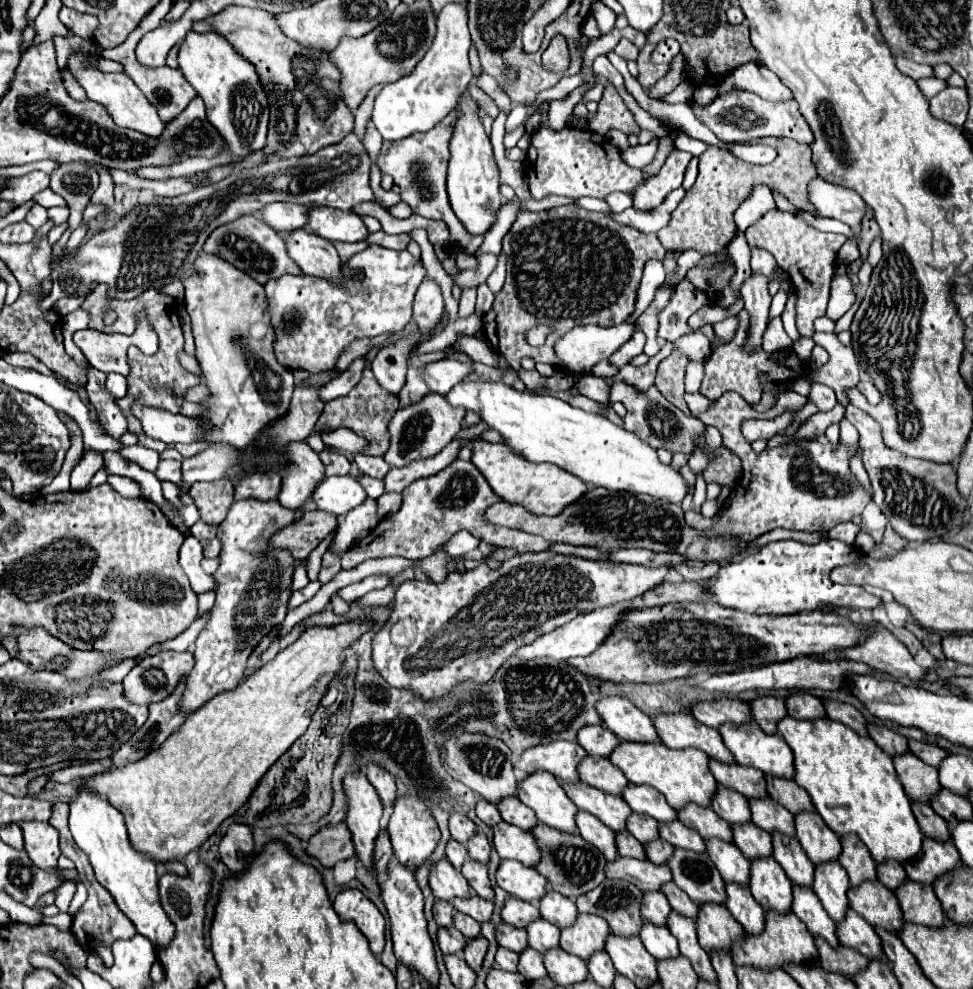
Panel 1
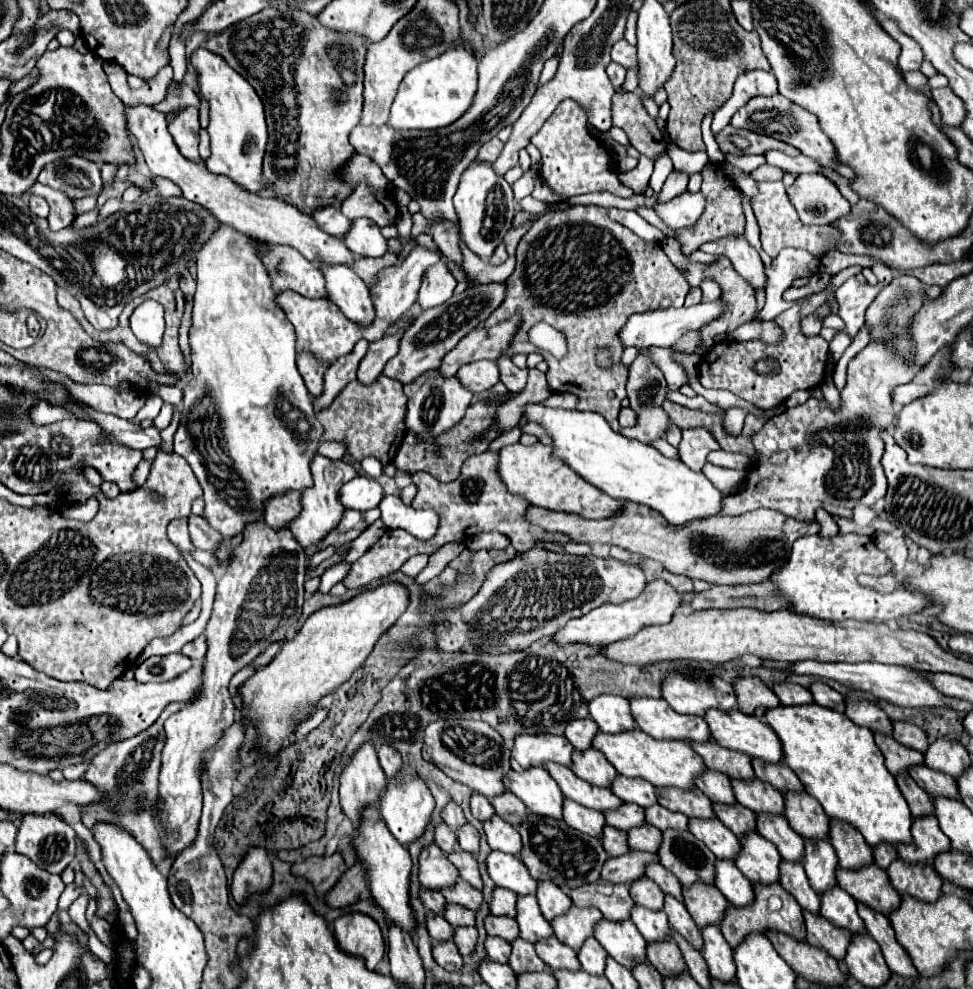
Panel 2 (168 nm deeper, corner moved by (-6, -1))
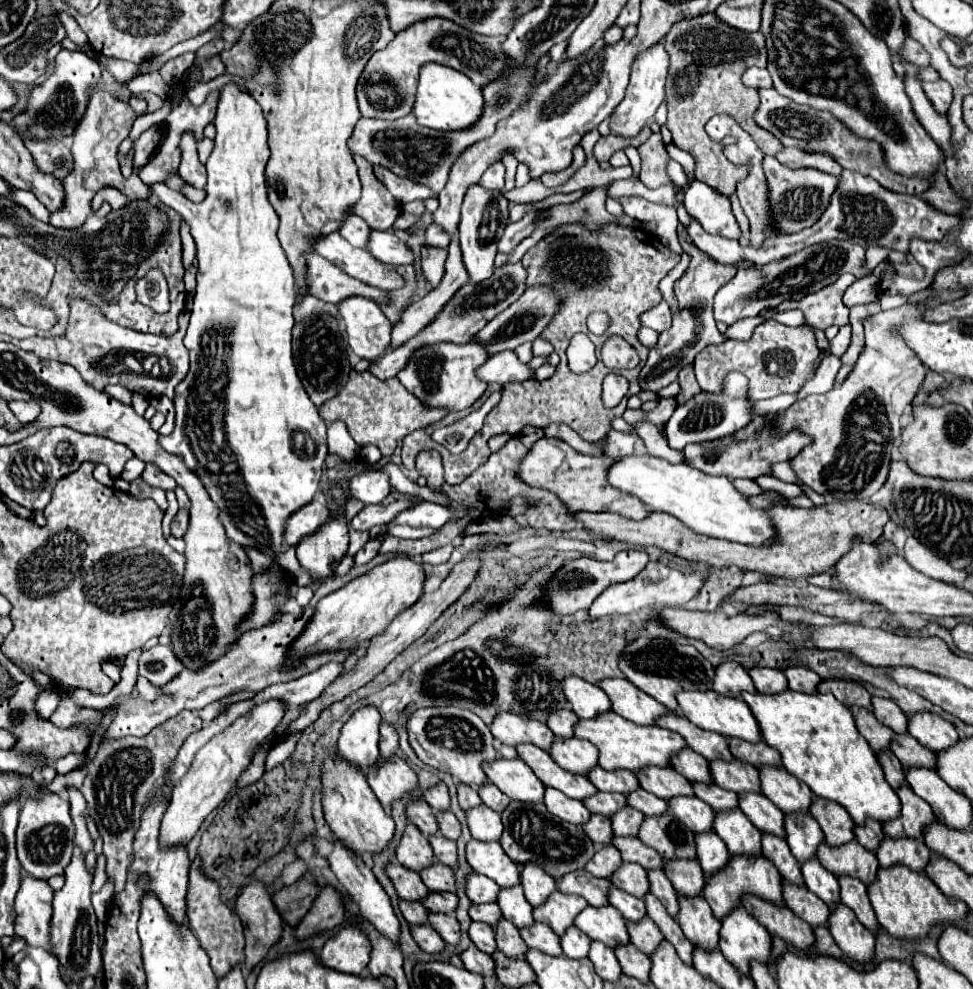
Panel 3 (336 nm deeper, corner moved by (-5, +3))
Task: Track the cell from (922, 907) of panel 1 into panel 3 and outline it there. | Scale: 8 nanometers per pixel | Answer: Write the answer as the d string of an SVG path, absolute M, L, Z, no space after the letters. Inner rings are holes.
M885 837L879 843L875 855L877 855L881 867L901 863L909 869L923 871L929 857L931 857L931 851L925 847L923 839L891 839L891 837Z

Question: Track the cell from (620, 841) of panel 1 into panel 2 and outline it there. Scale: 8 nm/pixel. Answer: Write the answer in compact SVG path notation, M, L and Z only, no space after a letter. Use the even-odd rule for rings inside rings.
M606 827L604 831L604 849L610 857L620 857L620 855L626 855L630 853L630 847L628 847L628 833L624 831L618 831L616 827Z

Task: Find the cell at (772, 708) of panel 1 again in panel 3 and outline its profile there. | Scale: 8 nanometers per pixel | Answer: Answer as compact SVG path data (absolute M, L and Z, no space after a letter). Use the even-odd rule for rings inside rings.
M725 661L719 667L715 667L713 691L727 697L739 697L741 691L757 691L757 689L753 687L753 681L743 665L739 665L737 661Z

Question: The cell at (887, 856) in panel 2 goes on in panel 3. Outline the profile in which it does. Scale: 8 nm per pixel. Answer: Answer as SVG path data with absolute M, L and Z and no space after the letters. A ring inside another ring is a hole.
M867 819L867 823L865 823L865 827L853 827L853 835L855 835L855 839L863 845L863 847L867 847L869 851L875 851L875 847L881 843L881 839L885 837L883 835L883 831L881 831L881 823L879 821L875 821L875 819Z

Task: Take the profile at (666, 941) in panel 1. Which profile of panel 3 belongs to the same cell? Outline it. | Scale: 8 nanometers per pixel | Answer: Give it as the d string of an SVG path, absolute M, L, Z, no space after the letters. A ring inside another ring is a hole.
M611 885L607 889L607 899L609 899L609 905L619 909L621 915L629 921L639 921L645 915L645 903L641 899L617 889L615 885Z

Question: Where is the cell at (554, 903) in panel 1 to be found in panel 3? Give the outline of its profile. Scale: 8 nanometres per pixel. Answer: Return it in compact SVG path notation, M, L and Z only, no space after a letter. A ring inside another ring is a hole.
M529 863L523 867L521 871L521 885L525 889L525 897L531 905L539 905L545 903L547 895L551 895L557 887L555 887L555 879L549 877L545 871L541 871L541 867Z

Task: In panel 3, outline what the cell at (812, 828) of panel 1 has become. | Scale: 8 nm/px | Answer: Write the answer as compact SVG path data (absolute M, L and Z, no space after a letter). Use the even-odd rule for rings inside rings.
M761 767L759 777L761 793L767 795L767 799L771 799L783 813L809 809L813 793L783 767Z

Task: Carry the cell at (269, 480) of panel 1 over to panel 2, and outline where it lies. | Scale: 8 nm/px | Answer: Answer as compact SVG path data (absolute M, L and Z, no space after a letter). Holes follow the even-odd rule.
M286 491L282 495L274 495L264 503L264 519L270 527L288 527L290 519L300 511L300 493Z

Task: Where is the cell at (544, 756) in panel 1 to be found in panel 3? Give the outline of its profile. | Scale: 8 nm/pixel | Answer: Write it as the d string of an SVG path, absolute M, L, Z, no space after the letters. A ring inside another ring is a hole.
M511 711L497 713L489 729L495 739L509 747L515 747L519 743L533 743L541 749L549 749L549 743L553 743L555 737L549 727L545 727L545 723L527 719L523 715L513 715Z

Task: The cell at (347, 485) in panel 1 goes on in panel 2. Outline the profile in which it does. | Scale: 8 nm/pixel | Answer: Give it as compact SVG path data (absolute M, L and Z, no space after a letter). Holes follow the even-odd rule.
M354 477L340 489L340 501L346 509L356 511L368 511L378 507L380 499L384 497L384 491L380 483L372 477Z

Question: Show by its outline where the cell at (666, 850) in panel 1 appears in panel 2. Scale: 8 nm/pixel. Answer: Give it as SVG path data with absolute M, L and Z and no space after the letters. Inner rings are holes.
M644 823L642 827L628 831L628 843L630 843L630 849L656 853L662 845L662 833L656 827L650 827L648 823Z

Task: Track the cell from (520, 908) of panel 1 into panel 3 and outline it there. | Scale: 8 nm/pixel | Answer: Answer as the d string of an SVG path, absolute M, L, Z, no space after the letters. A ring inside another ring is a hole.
M471 873L465 881L465 893L473 903L493 903L497 901L497 891L501 887L497 887L497 883L493 883L493 879L485 879L483 875Z

